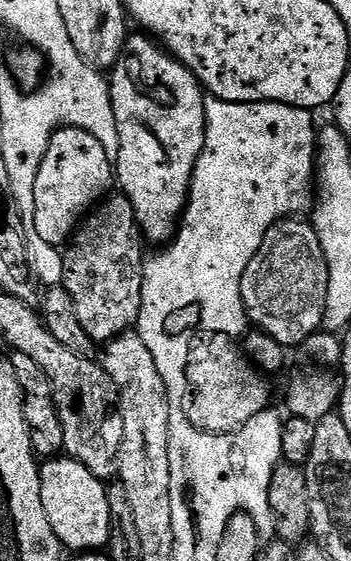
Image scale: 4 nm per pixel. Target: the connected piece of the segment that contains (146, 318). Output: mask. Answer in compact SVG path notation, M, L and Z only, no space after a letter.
M212 99L207 104L208 132L204 138L204 151L198 157L196 168L192 174L192 187L188 190L188 204L184 207L182 222L174 238L163 248L161 255L156 255L144 264L144 284L142 285L142 309L138 334L142 341L146 341L146 349L154 353L154 365L158 365L158 373L162 373L162 381L168 387L173 400L187 398L188 358L197 342L196 335L227 335L229 337L243 337L248 334L250 324L248 315L244 312L242 301L242 277L246 273L246 265L254 261L254 253L262 245L266 233L281 219L300 217L313 206L314 203L314 168L318 163L318 127L312 124L311 110L302 107L288 107L284 103L231 103L221 99Z

